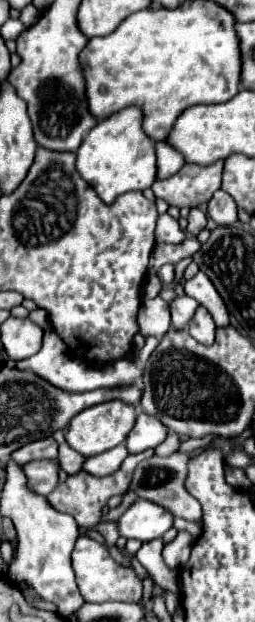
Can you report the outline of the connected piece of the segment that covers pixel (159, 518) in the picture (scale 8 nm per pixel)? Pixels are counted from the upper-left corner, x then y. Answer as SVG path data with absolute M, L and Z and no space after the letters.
M136 499L124 515L118 517L118 533L126 539L150 541L162 537L172 527L172 515L158 507L156 503L148 503L146 499Z

